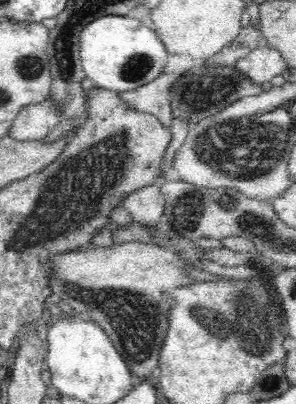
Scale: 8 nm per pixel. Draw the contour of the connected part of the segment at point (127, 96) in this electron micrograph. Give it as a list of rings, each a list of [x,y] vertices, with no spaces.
[[[183,72],[163,73],[139,89],[120,92],[120,98],[125,102],[125,106],[157,117],[170,130],[174,116],[171,113],[172,102],[169,99],[169,93],[171,93],[171,85],[175,85],[175,81],[179,81],[181,75]]]

